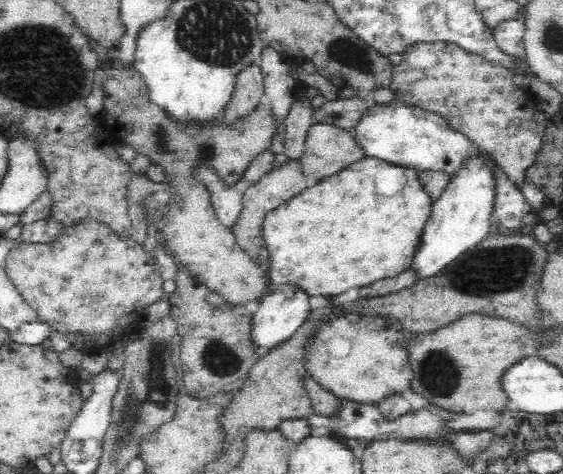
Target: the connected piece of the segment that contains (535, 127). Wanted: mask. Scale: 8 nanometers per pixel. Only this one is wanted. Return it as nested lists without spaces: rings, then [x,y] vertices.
[[[415,42],[403,50],[399,65],[392,67],[392,78],[388,88],[394,93],[395,98],[405,103],[442,115],[450,123],[450,129],[465,134],[480,151],[490,156],[498,171],[515,189],[523,189],[525,170],[539,153],[547,121],[543,111],[537,113],[537,109],[531,107],[527,99],[523,99],[507,67],[491,66],[489,60],[484,57],[469,53],[451,43]]]

